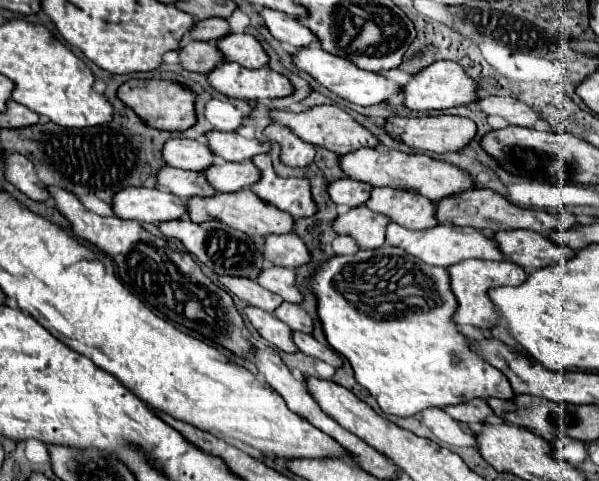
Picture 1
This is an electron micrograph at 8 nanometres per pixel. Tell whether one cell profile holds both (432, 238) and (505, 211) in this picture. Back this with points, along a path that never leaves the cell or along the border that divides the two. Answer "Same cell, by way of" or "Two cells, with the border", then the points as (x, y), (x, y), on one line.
Two cells, with the border (441, 223), (450, 223), (461, 227), (475, 228), (477, 231), (486, 232), (488, 236), (492, 236)

